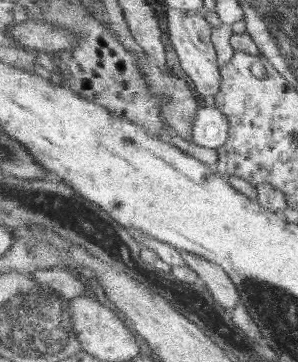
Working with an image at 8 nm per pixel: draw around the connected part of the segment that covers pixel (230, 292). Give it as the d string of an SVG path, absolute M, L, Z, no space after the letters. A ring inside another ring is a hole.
M185 250L178 251L187 266L199 273L216 302L229 311L233 311L241 301L241 297L235 282L229 277L229 274L220 265L200 255Z

